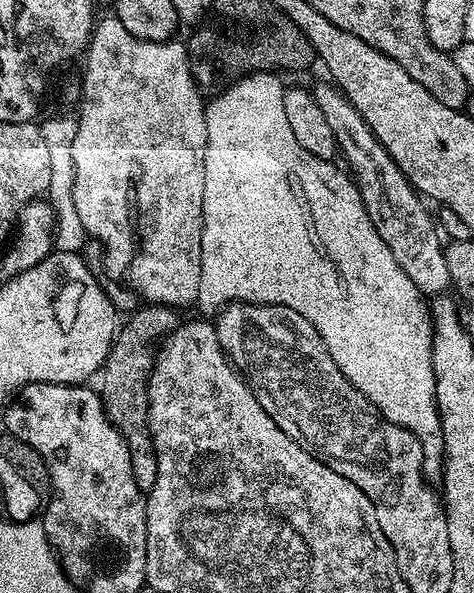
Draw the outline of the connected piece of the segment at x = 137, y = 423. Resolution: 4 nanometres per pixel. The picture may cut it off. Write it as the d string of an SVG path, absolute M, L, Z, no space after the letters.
M142 305L129 316L130 319L119 326L114 343L100 372L102 387L100 394L106 404L106 416L112 425L124 437L132 457L132 473L136 477L136 485L144 493L150 492L156 485L158 466L156 465L156 449L150 432L150 372L154 369L157 341L165 340L171 331L180 326L179 312L172 307L161 305Z

